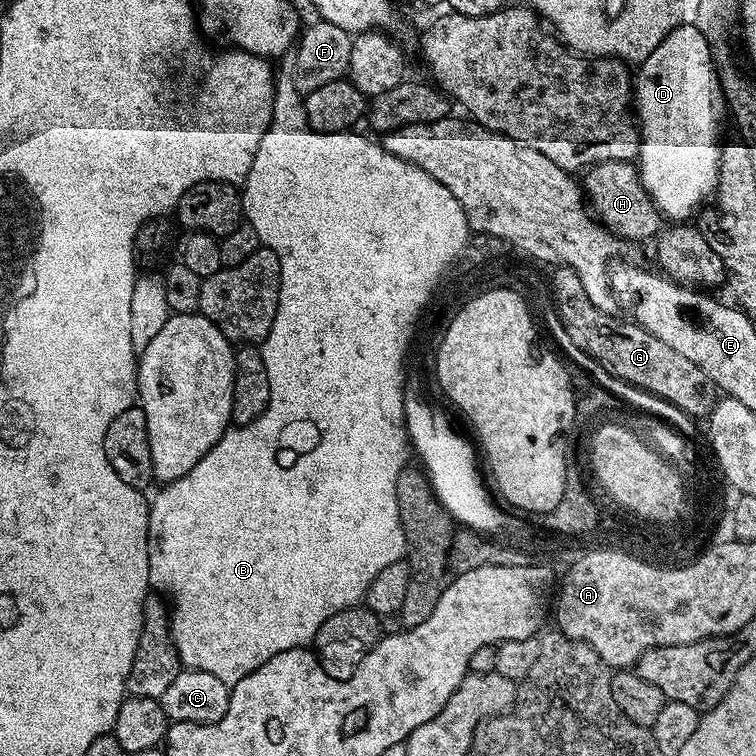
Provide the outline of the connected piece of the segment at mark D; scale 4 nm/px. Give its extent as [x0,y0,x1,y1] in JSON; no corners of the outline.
[634,24,726,222]

